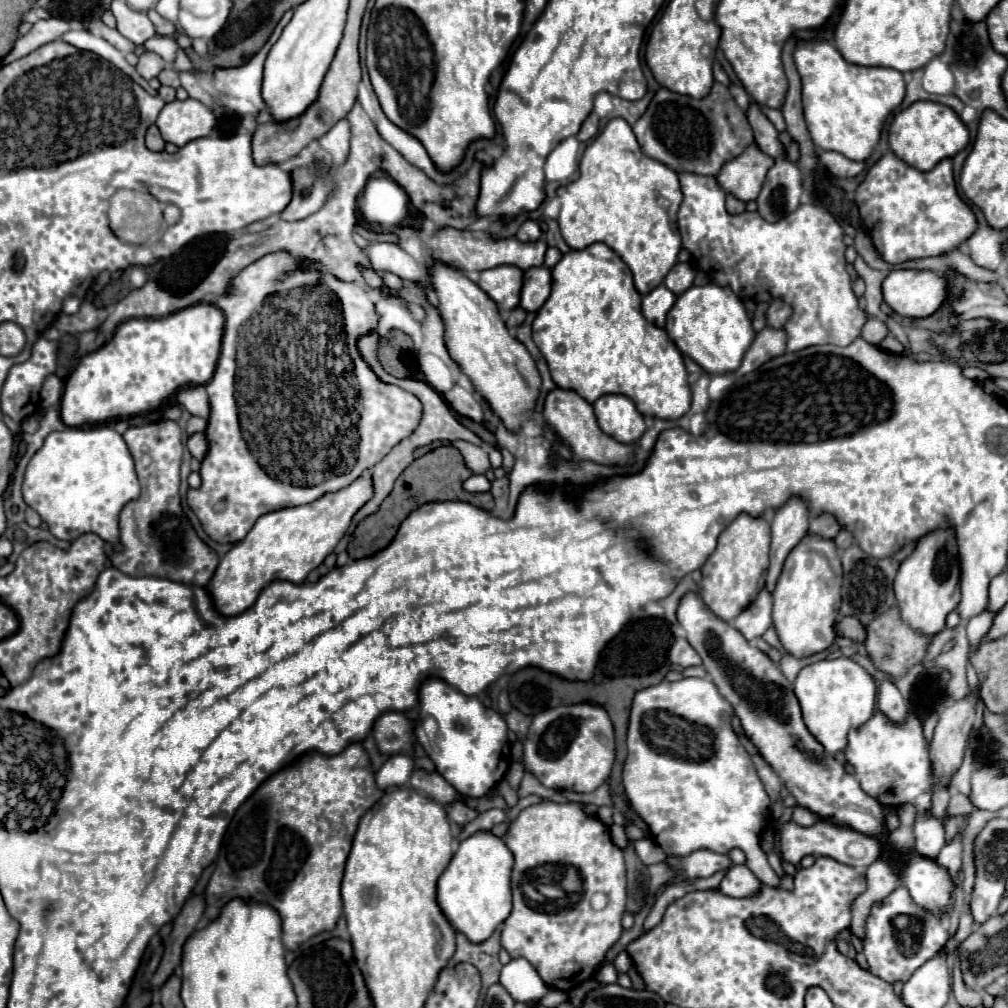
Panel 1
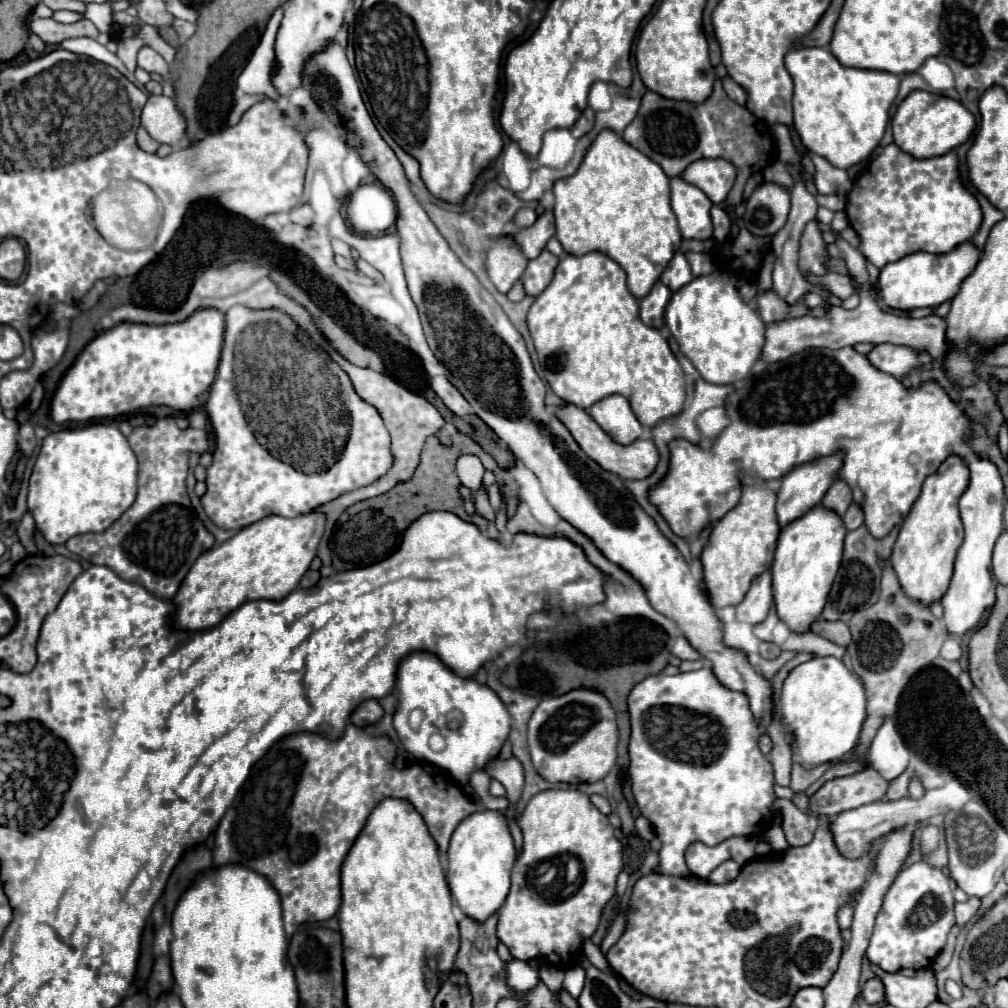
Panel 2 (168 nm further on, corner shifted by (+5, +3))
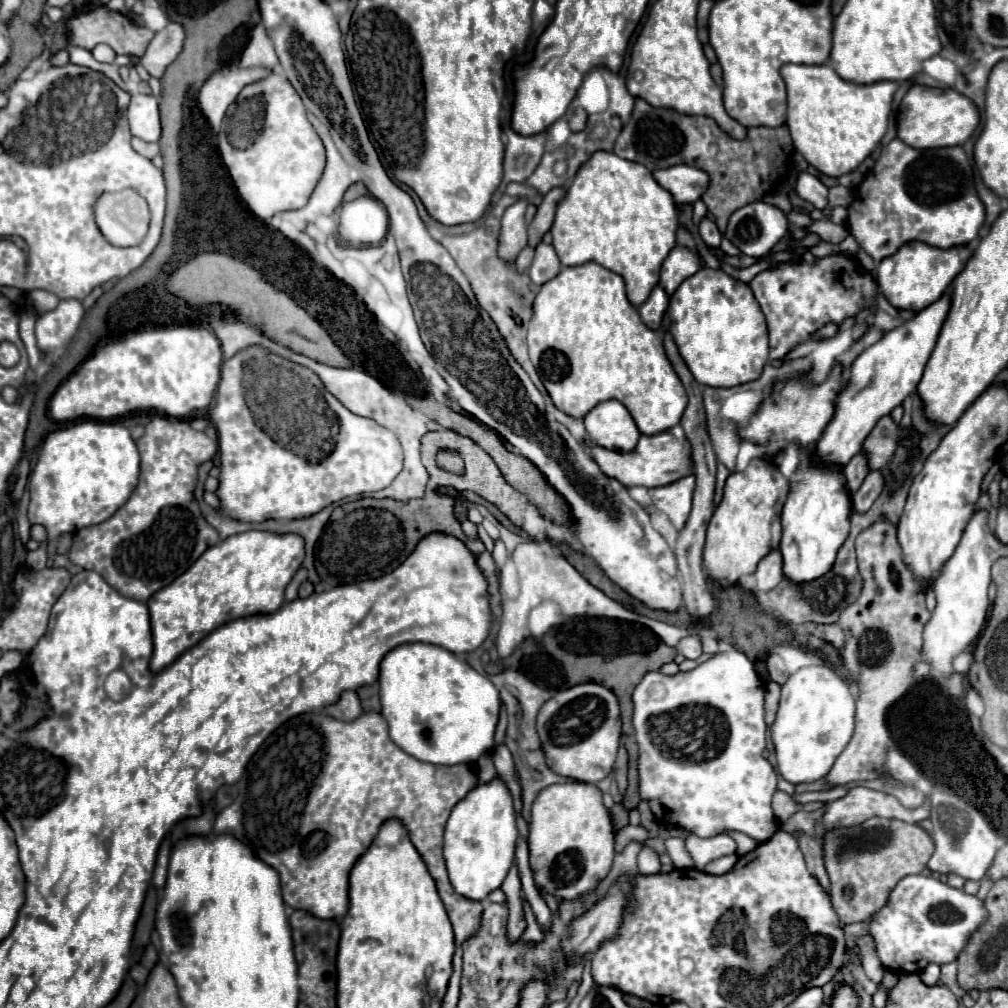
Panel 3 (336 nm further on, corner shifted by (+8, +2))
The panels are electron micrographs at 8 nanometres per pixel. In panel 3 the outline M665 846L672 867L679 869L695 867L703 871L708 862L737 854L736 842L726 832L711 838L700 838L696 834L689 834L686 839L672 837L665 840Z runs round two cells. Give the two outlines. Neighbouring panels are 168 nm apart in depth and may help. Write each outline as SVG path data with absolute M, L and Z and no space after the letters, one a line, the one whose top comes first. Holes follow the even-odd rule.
M726 832L711 838L700 838L696 834L689 834L685 839L685 845L694 860L695 868L700 871L703 871L708 862L729 854L737 854L736 842Z
M672 837L665 840L667 855L672 860L672 867L679 869L688 869L695 867L694 860L688 849L686 849L685 839Z

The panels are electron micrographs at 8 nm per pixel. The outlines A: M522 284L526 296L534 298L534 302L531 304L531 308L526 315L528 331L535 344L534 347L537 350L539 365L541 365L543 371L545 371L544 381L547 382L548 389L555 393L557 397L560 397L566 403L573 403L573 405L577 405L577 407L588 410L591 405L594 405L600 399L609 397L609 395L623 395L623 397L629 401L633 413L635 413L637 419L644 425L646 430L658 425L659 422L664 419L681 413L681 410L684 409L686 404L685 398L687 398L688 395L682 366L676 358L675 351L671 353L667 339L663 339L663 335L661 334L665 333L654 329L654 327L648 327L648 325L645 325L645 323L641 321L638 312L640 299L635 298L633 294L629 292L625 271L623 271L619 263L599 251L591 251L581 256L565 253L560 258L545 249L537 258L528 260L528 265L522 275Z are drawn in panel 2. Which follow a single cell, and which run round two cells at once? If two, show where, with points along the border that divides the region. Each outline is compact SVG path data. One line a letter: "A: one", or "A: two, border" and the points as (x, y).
A: two, border (560, 258), (548, 285), (534, 298)

